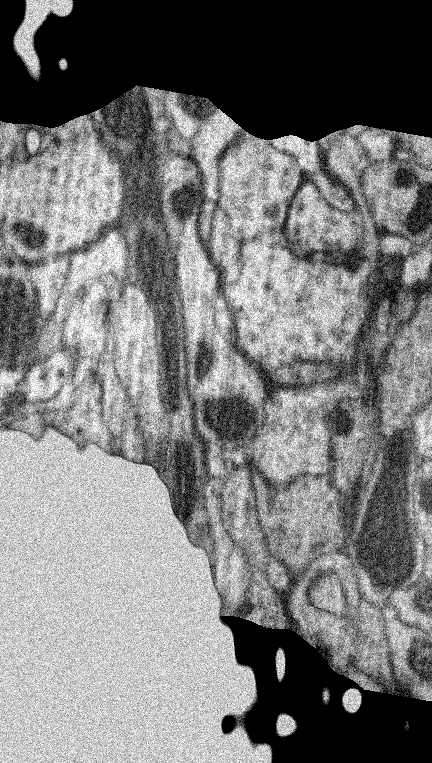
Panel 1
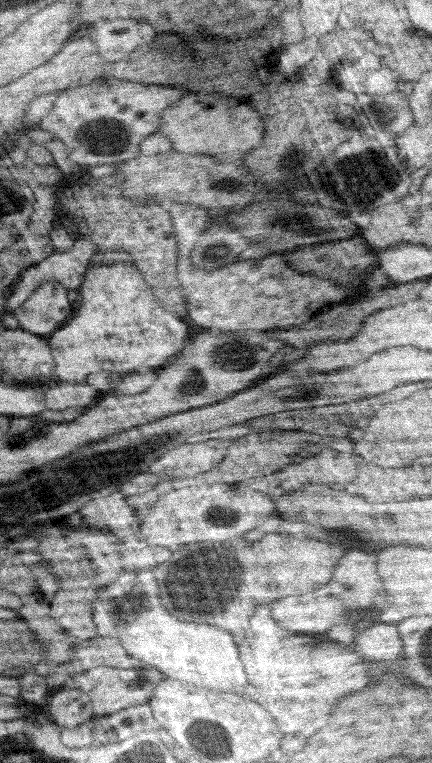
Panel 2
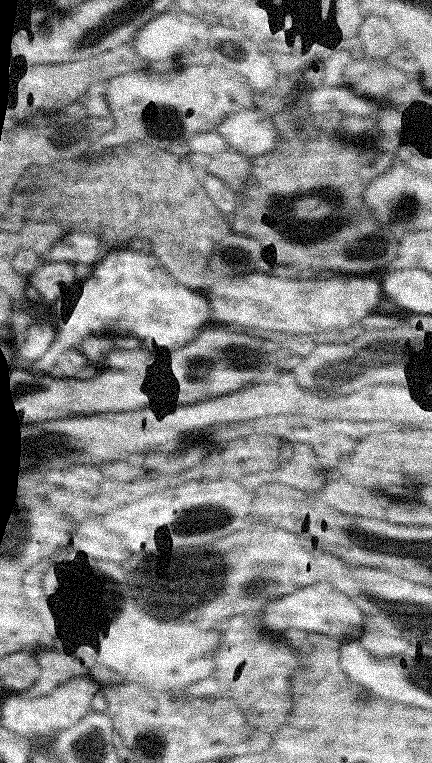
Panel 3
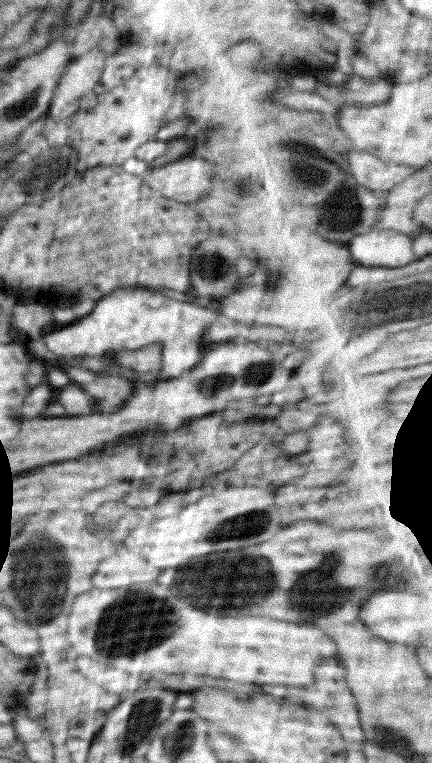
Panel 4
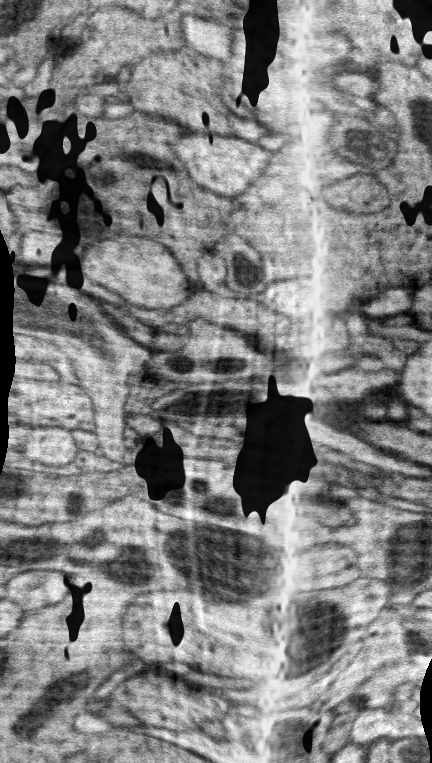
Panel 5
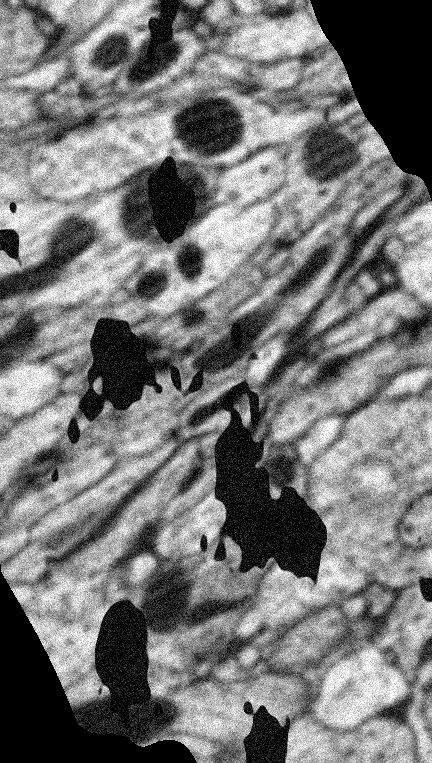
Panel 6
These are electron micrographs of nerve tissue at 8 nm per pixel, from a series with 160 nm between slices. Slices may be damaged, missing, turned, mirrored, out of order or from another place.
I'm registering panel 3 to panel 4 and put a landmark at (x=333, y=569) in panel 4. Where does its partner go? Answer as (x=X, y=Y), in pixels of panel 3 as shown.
(x=287, y=563)

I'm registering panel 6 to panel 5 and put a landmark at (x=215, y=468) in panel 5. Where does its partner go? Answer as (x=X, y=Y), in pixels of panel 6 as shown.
(x=193, y=291)

